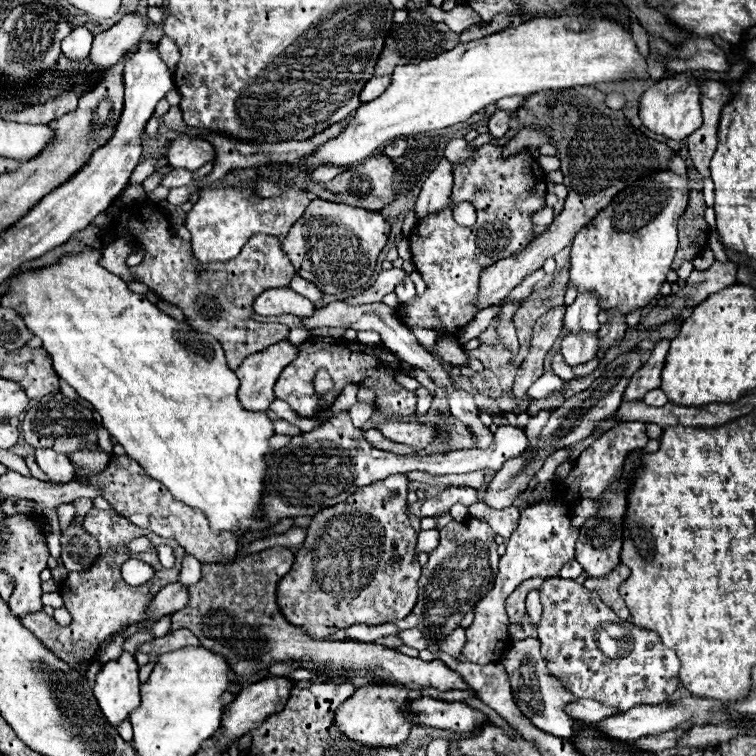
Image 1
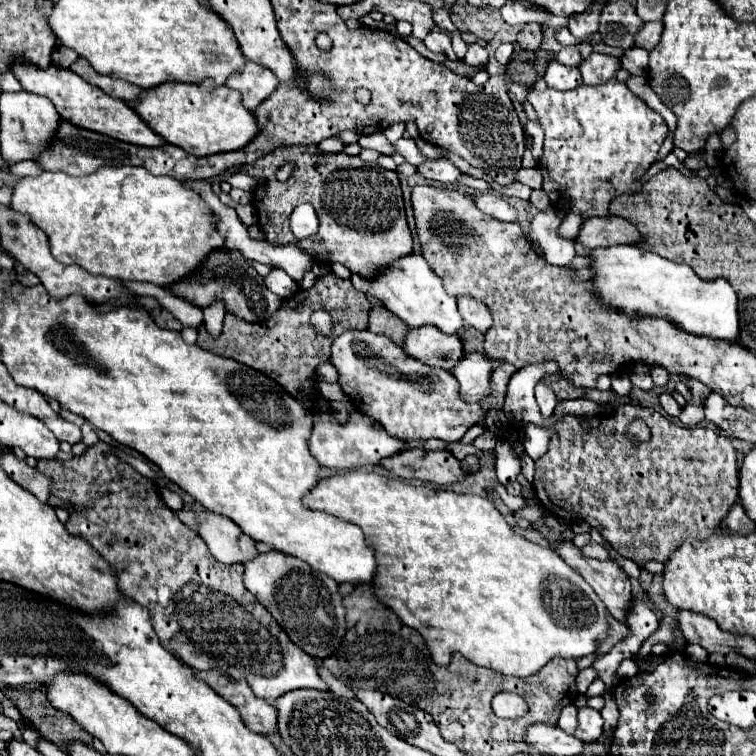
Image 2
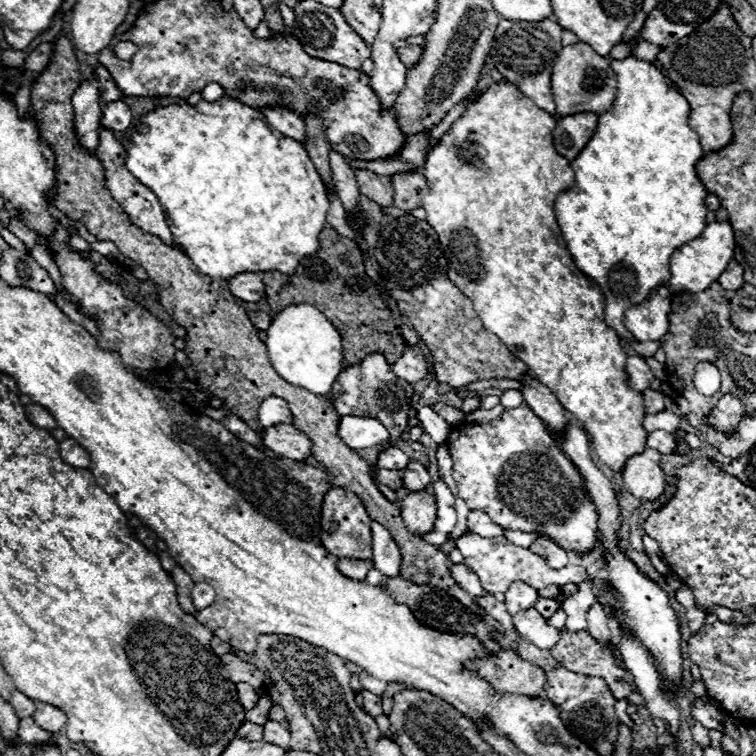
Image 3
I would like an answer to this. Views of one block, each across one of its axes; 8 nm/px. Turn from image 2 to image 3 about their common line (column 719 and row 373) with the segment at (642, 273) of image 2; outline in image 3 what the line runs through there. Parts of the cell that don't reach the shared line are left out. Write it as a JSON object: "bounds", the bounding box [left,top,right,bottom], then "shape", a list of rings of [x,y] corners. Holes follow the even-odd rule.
{"bounds":[266,304,344,396],"shape":[[[298,304],[280,312],[266,330],[268,360],[274,370],[288,382],[294,382],[316,396],[330,396],[330,388],[344,368],[340,332],[326,320],[326,316],[310,304]]]}

